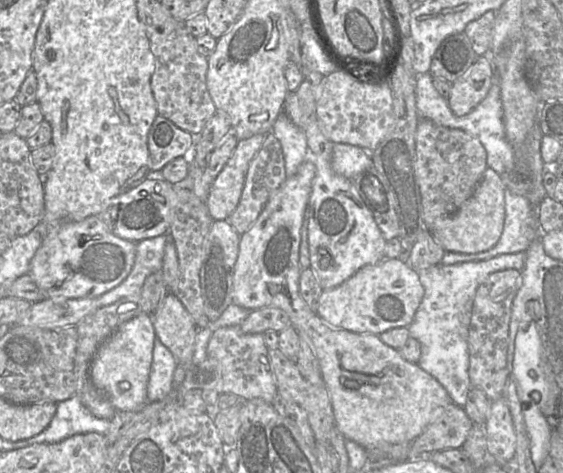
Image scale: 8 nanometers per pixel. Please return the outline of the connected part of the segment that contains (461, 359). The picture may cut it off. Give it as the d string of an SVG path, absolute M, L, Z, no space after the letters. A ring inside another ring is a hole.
M518 252L498 255L488 260L454 265L437 264L418 271L424 295L408 326L410 336L421 346L417 364L444 387L453 403L462 408L473 387L469 377L468 330L476 290L490 274L506 269L522 270L525 261L526 252Z

